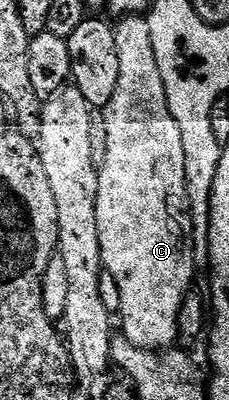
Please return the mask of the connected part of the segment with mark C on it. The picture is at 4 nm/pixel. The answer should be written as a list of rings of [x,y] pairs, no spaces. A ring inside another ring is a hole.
[[[122,16],[115,25],[115,47],[119,51],[119,83],[115,87],[115,95],[111,95],[111,103],[103,112],[107,127],[107,155],[99,162],[99,195],[97,196],[96,215],[99,223],[99,245],[101,247],[101,264],[104,272],[110,273],[119,287],[121,308],[119,310],[120,332],[135,347],[143,347],[154,351],[165,351],[178,344],[177,324],[179,311],[183,307],[183,299],[189,294],[193,281],[193,216],[189,210],[187,191],[187,167],[183,155],[183,135],[179,131],[179,123],[175,123],[175,115],[171,115],[171,107],[167,99],[167,91],[163,87],[163,75],[159,75],[159,63],[155,63],[155,47],[151,43],[151,27],[144,16]]]

